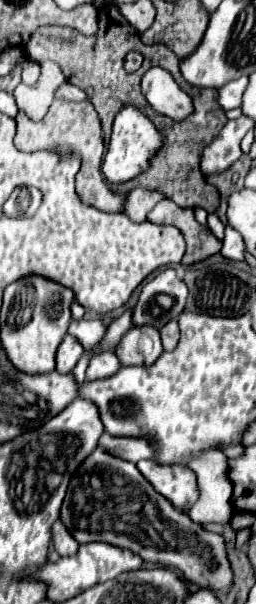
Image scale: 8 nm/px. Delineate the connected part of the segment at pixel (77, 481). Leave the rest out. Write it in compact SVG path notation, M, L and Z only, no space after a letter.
M101 446L75 470L61 506L61 522L79 544L107 542L139 554L147 564L179 568L187 582L201 588L231 588L233 572L227 562L223 536L195 524L171 506L167 498L157 494L133 462L115 458Z

